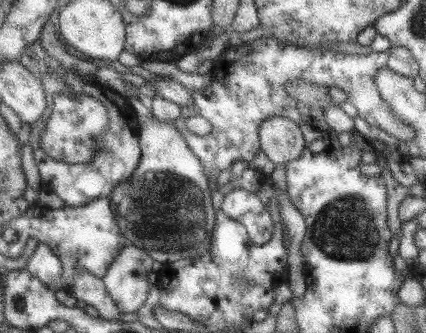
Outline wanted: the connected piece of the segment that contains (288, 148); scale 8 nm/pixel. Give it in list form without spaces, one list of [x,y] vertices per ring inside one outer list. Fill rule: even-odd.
[[[270,117],[261,122],[258,144],[260,151],[275,166],[287,165],[307,147],[298,124],[282,117]]]

